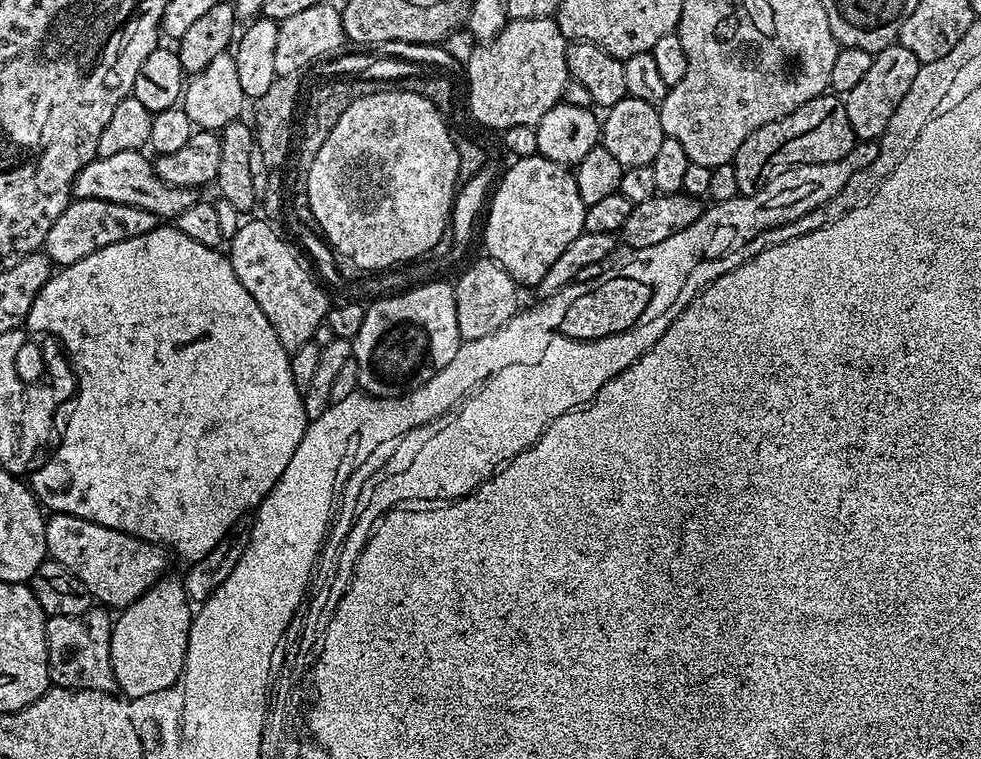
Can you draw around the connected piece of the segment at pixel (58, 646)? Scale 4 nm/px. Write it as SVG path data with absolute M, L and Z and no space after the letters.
M100 606L87 608L82 614L73 616L47 617L44 633L48 651L49 681L58 688L115 693L116 679L110 658L113 623L113 617Z

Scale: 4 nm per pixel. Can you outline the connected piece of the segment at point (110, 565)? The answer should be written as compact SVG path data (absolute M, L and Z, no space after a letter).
M61 512L49 515L44 529L48 556L77 576L93 601L99 602L105 609L127 608L165 575L164 567L168 560L164 557L165 549L159 544L149 544L137 536Z

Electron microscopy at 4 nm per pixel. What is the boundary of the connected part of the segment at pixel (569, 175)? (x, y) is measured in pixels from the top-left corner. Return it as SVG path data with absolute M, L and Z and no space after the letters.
M539 154L522 156L513 159L511 163L508 173L504 172L499 177L486 208L488 221L484 224L484 248L490 259L500 264L517 285L535 286L542 282L546 270L554 266L558 254L562 254L562 250L566 250L566 246L570 246L570 242L574 242L574 238L578 238L578 234L584 231L586 206L582 202L582 194L578 194L575 175L565 165L556 164Z

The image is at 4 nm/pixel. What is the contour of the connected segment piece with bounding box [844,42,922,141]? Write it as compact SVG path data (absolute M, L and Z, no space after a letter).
M899 42L891 44L890 47L884 47L873 55L868 72L844 96L846 114L859 141L877 141L882 133L888 131L891 115L898 108L898 103L904 100L911 83L920 76L921 67L920 60Z

